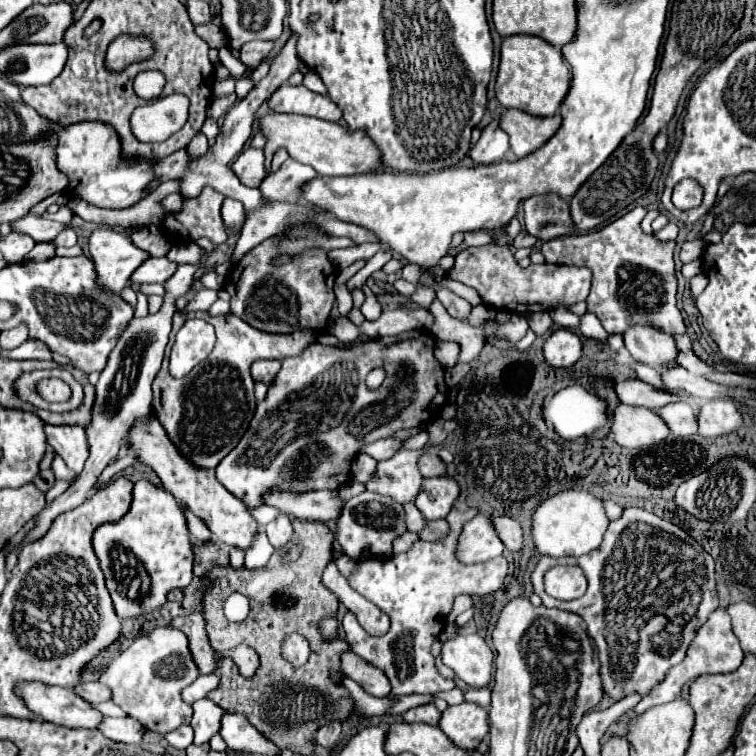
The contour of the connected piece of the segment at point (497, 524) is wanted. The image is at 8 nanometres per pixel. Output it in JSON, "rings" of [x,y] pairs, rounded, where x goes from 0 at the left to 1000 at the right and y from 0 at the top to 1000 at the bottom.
{"rings":[[[652,680],[649,693],[657,701],[657,709],[665,712],[665,720],[673,730],[687,730],[689,728],[692,704],[689,704],[689,696],[687,696],[684,688],[679,688],[673,683],[665,683],[665,680]]]}

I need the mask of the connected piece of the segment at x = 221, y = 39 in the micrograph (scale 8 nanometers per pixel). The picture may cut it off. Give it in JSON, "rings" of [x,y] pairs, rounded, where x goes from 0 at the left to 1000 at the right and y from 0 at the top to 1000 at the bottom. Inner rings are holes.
{"rings":[[[275,30],[270,33],[259,33],[258,42],[271,53],[278,63],[291,65],[300,57],[298,44],[283,32]]]}

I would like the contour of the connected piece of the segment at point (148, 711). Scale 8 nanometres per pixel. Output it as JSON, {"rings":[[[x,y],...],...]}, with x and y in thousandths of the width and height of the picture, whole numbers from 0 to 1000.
{"rings":[[[218,828],[176,847],[168,860],[163,860],[149,876],[142,878],[142,884],[131,894],[131,902],[147,910],[147,926],[157,937],[163,937],[168,947],[184,952],[189,963],[218,974],[239,958],[253,955],[255,939],[239,926],[237,915],[261,894],[263,889],[253,873],[245,839],[226,828]]]}

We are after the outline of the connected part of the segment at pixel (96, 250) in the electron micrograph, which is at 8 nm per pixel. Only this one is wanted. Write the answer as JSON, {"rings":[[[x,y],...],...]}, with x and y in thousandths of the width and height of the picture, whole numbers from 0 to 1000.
{"rings":[[[134,299],[120,310],[118,333],[120,344],[126,347],[131,376],[152,389],[157,389],[160,381],[168,378],[173,360],[179,360],[179,354],[184,354],[189,344],[200,341],[194,339],[194,333],[176,325],[176,320],[165,310],[144,299]]]}

